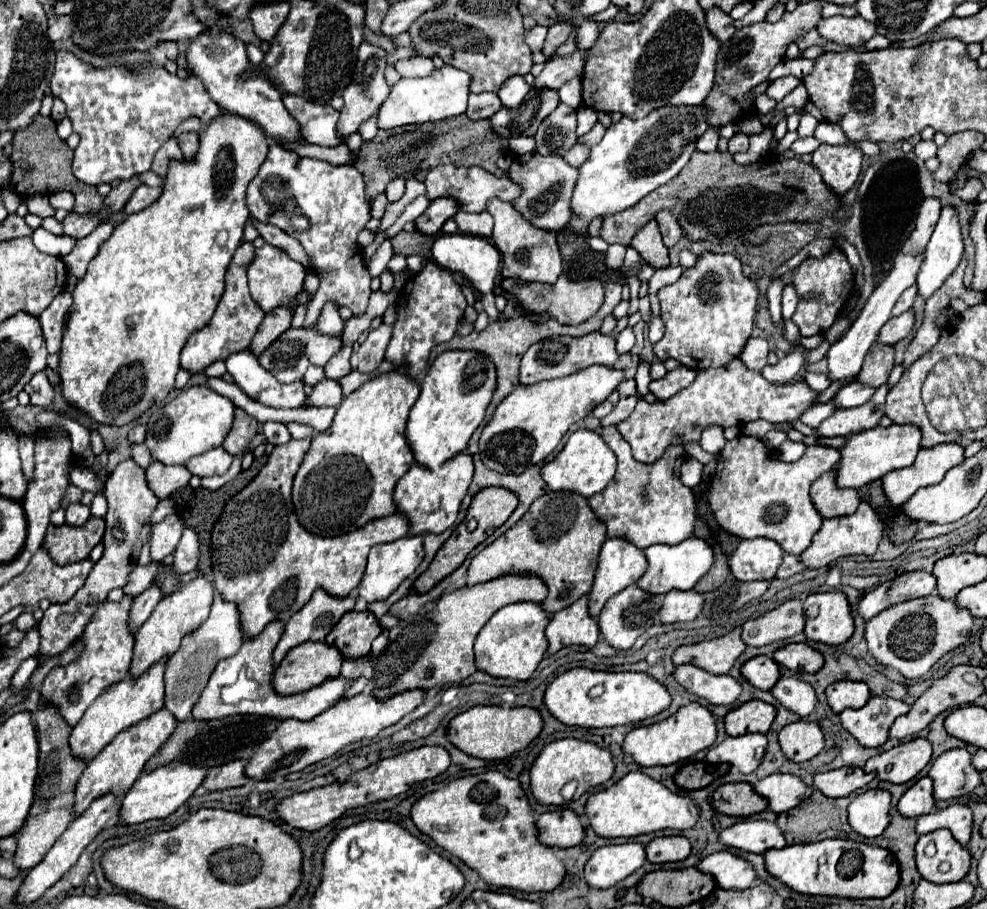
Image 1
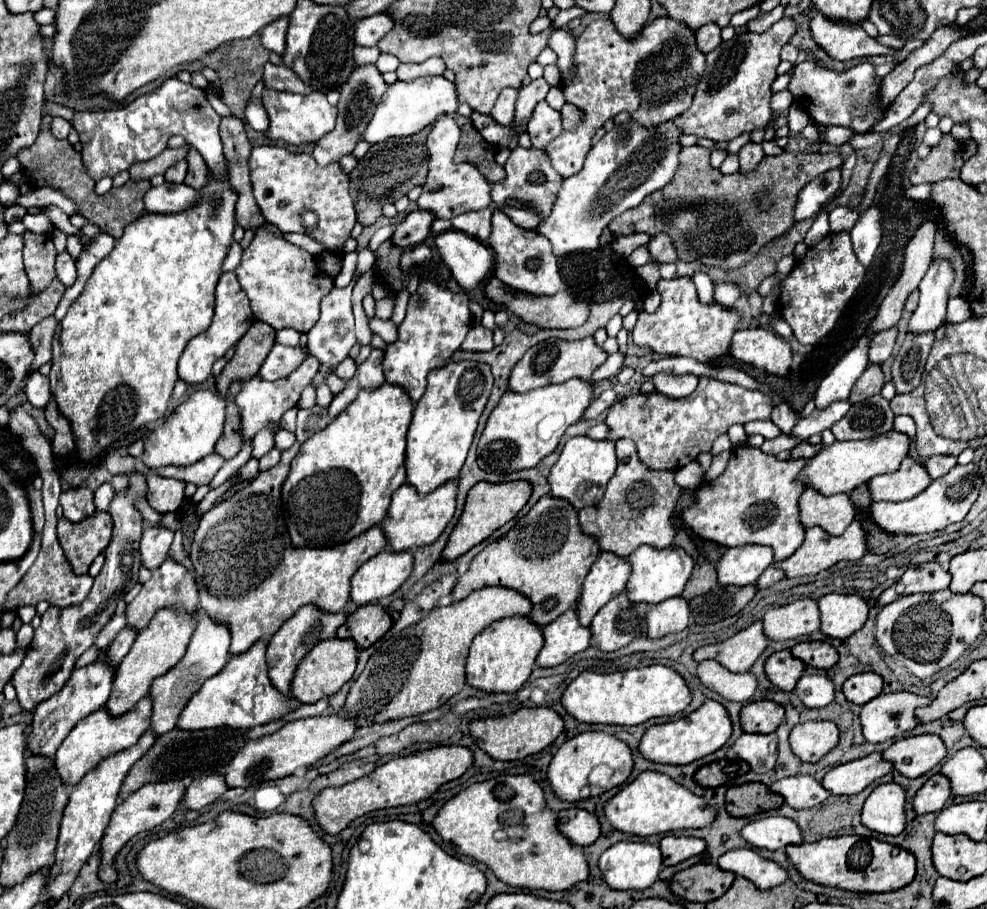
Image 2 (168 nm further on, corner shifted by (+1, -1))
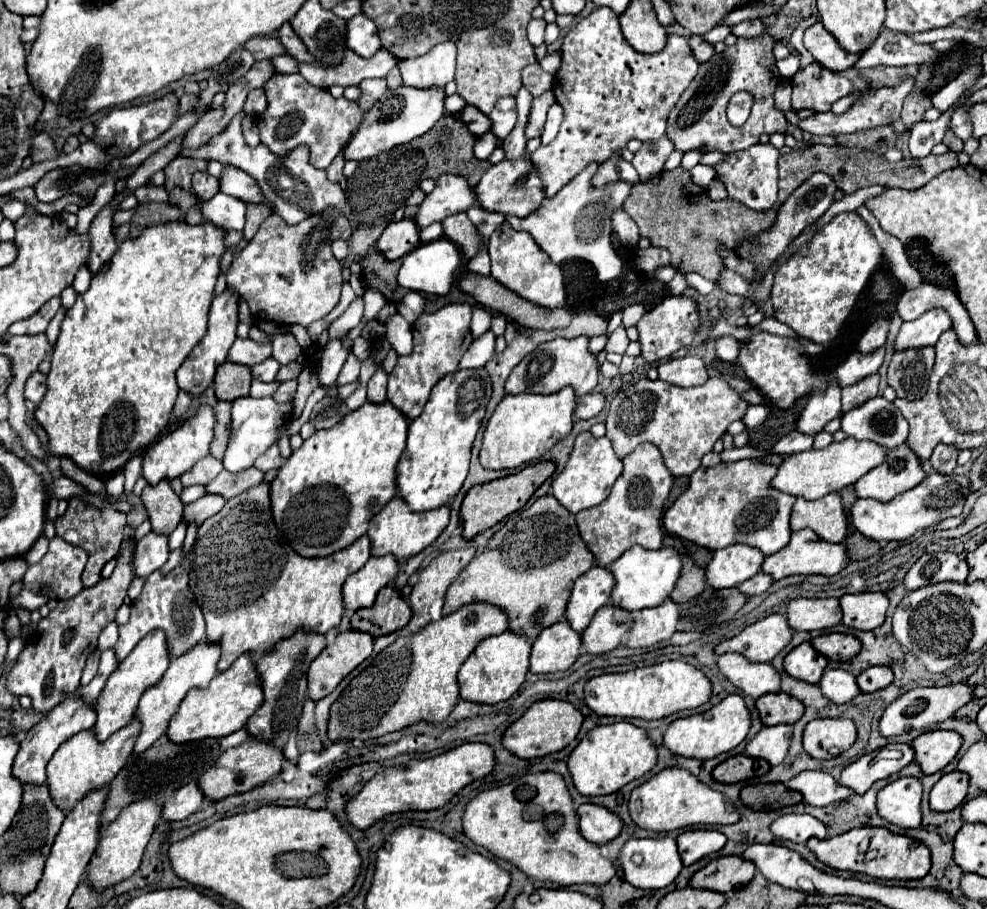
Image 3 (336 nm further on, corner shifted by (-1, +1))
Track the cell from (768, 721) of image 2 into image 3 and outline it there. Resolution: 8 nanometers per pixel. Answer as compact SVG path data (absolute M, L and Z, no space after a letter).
M776 692L776 694L766 694L756 700L760 720L764 726L774 726L774 724L794 724L802 718L804 714L804 704L786 694L786 692Z

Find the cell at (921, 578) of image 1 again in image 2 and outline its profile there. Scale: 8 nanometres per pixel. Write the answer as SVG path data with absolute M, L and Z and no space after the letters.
M926 562L920 566L908 568L896 584L892 584L880 594L878 604L886 606L902 596L920 594L920 592L938 592L938 590L948 588L948 584L950 584L948 572L942 570L942 566L936 562Z

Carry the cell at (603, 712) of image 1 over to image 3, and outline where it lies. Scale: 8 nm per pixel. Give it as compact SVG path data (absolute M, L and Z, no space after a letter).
M670 660L656 666L636 668L624 674L602 674L588 680L586 704L598 716L618 718L666 718L686 708L698 708L712 698L712 684L702 670L684 660Z

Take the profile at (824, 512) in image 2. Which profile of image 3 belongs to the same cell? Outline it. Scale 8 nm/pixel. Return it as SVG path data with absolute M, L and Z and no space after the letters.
M832 492L820 500L796 498L790 516L790 530L814 530L826 542L842 542L846 538L848 520L840 502L840 494Z

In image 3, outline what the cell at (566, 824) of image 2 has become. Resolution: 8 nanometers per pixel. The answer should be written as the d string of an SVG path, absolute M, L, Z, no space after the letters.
M582 804L578 808L578 818L580 818L582 836L598 846L604 846L610 840L614 840L624 826L618 814L610 812L600 804Z

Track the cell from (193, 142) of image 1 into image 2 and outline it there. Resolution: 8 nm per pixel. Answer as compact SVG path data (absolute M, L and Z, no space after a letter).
M188 148L186 154L188 160L188 172L186 172L186 184L192 188L200 188L206 182L206 174L208 174L208 166L204 164L204 158L200 156L200 152L196 152L196 148Z

